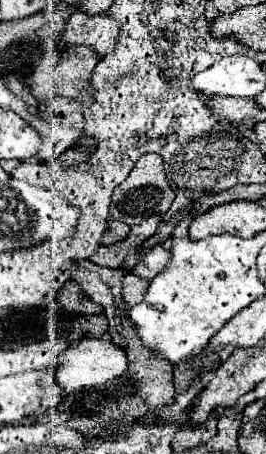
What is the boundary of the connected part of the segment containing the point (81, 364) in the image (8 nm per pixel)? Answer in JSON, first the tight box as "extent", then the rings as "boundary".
{"extent":[54,339,128,393],"boundary":[[[82,339],[80,343],[64,349],[60,353],[60,357],[62,357],[62,361],[58,367],[54,367],[54,373],[56,373],[56,383],[64,393],[78,391],[84,387],[104,385],[104,383],[120,377],[128,367],[124,349],[116,347],[112,341],[106,341],[106,339]]]}

